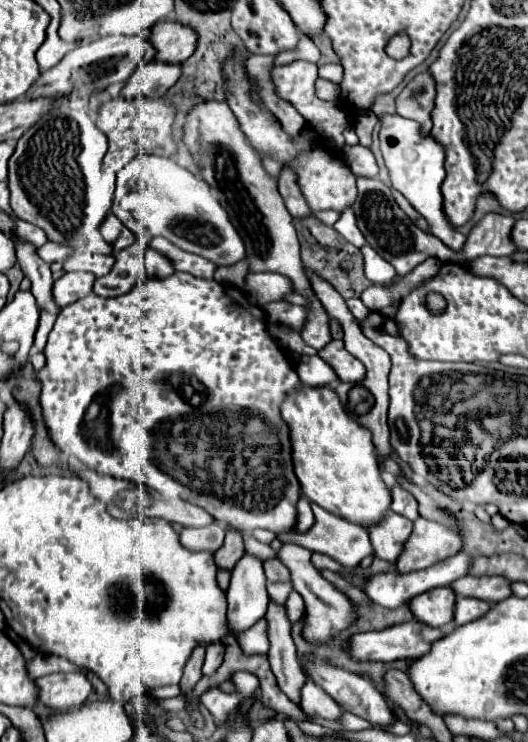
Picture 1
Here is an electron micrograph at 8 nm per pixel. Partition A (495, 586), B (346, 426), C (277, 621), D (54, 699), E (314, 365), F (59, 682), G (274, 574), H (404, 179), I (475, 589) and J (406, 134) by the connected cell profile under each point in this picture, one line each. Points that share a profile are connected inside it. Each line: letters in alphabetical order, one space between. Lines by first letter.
A I
B
C
D F
E
G
H J

